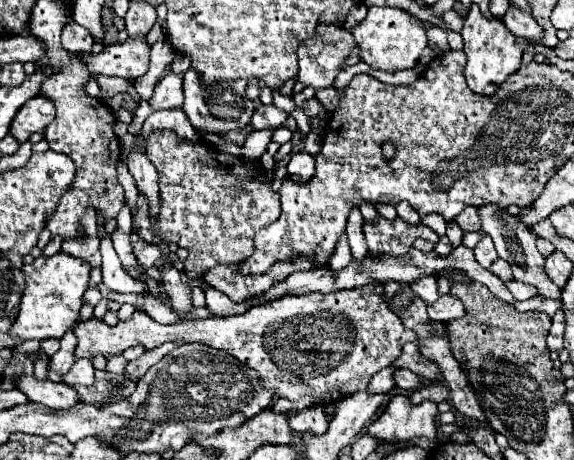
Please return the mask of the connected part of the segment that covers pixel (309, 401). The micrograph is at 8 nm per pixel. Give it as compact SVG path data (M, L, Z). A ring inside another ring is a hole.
M379 284L329 294L311 292L303 296L285 296L263 306L253 306L245 314L227 318L181 320L163 326L147 314L135 312L131 320L119 322L117 326L107 326L103 320L91 318L75 322L71 330L77 336L75 360L93 360L97 354L105 358L117 356L137 342L147 350L161 346L167 340L209 344L257 370L265 388L275 388L275 396L291 400L297 410L337 402L353 392L365 390L373 374L391 366L399 358L405 342L417 340L415 332L411 332L399 316L387 308Z

